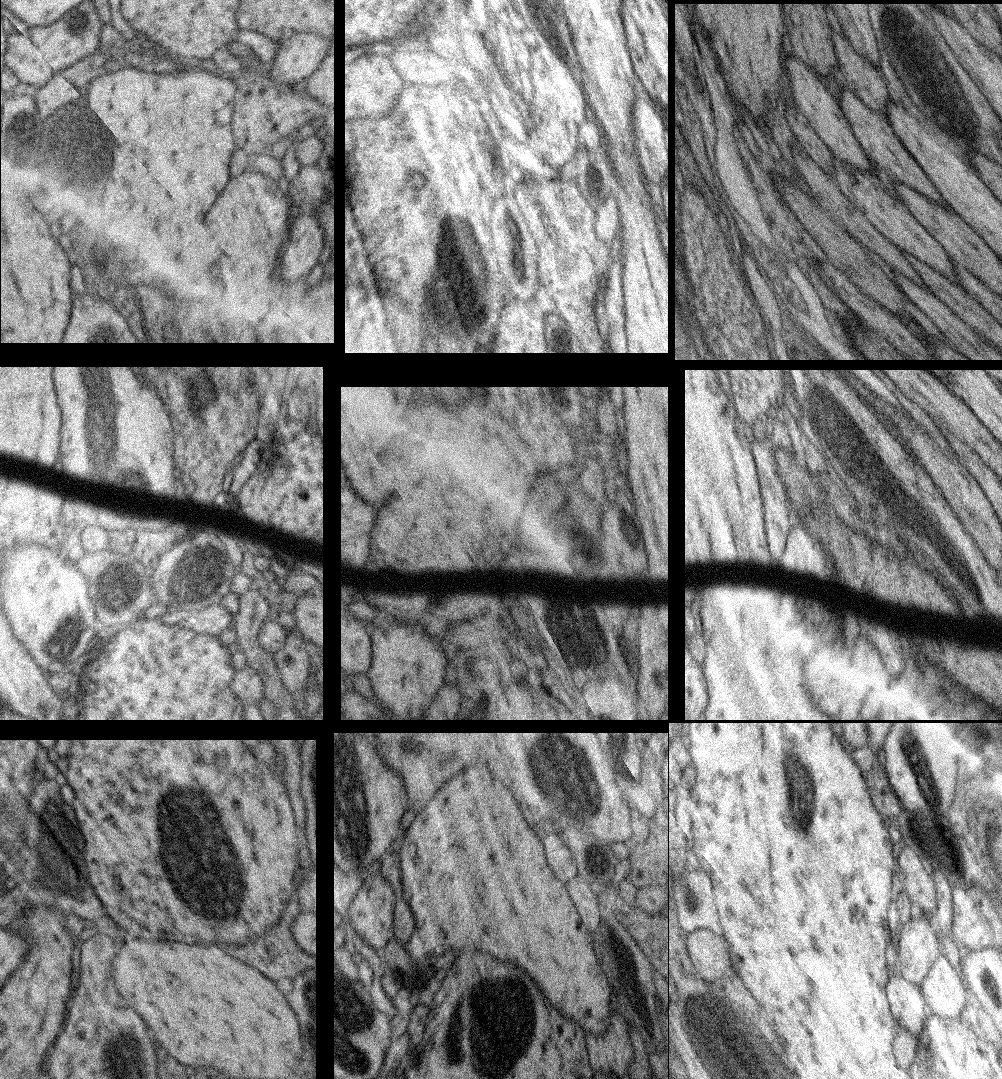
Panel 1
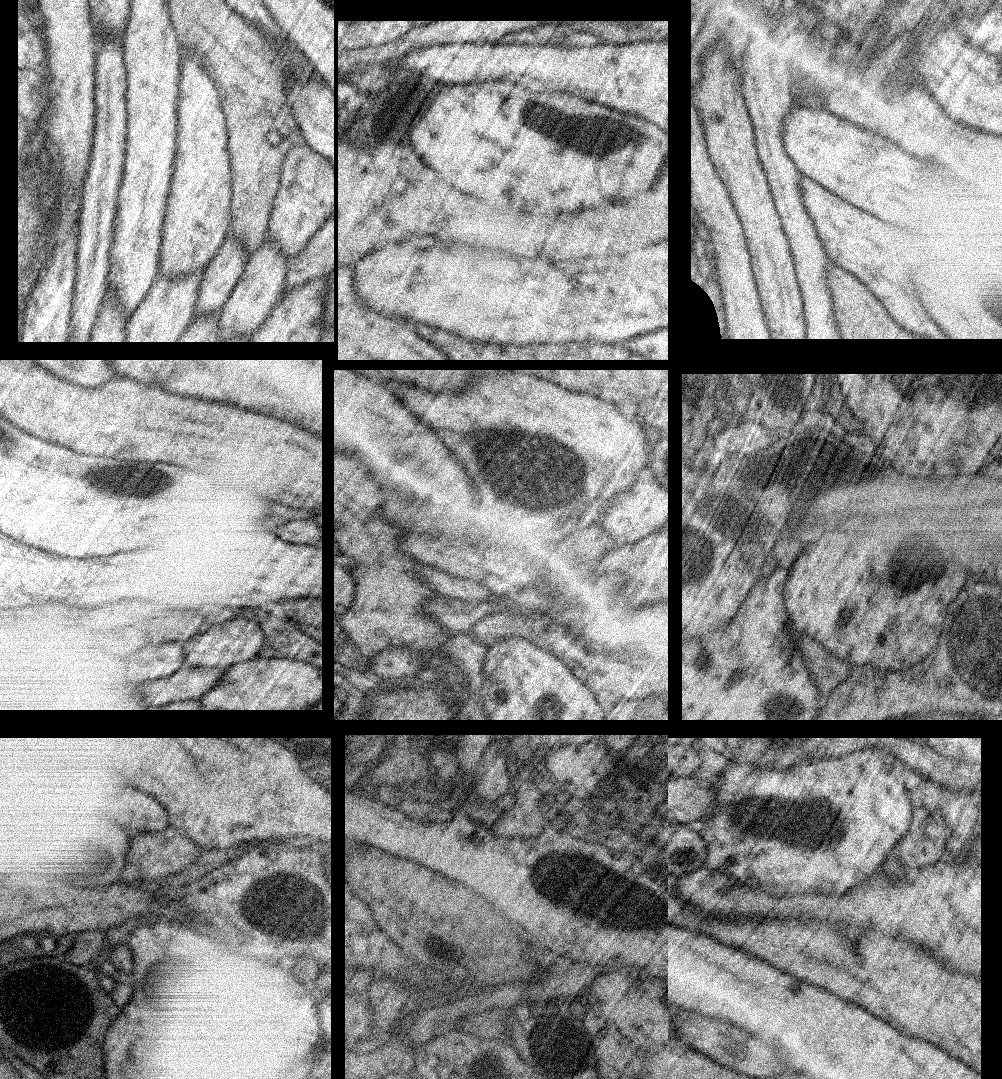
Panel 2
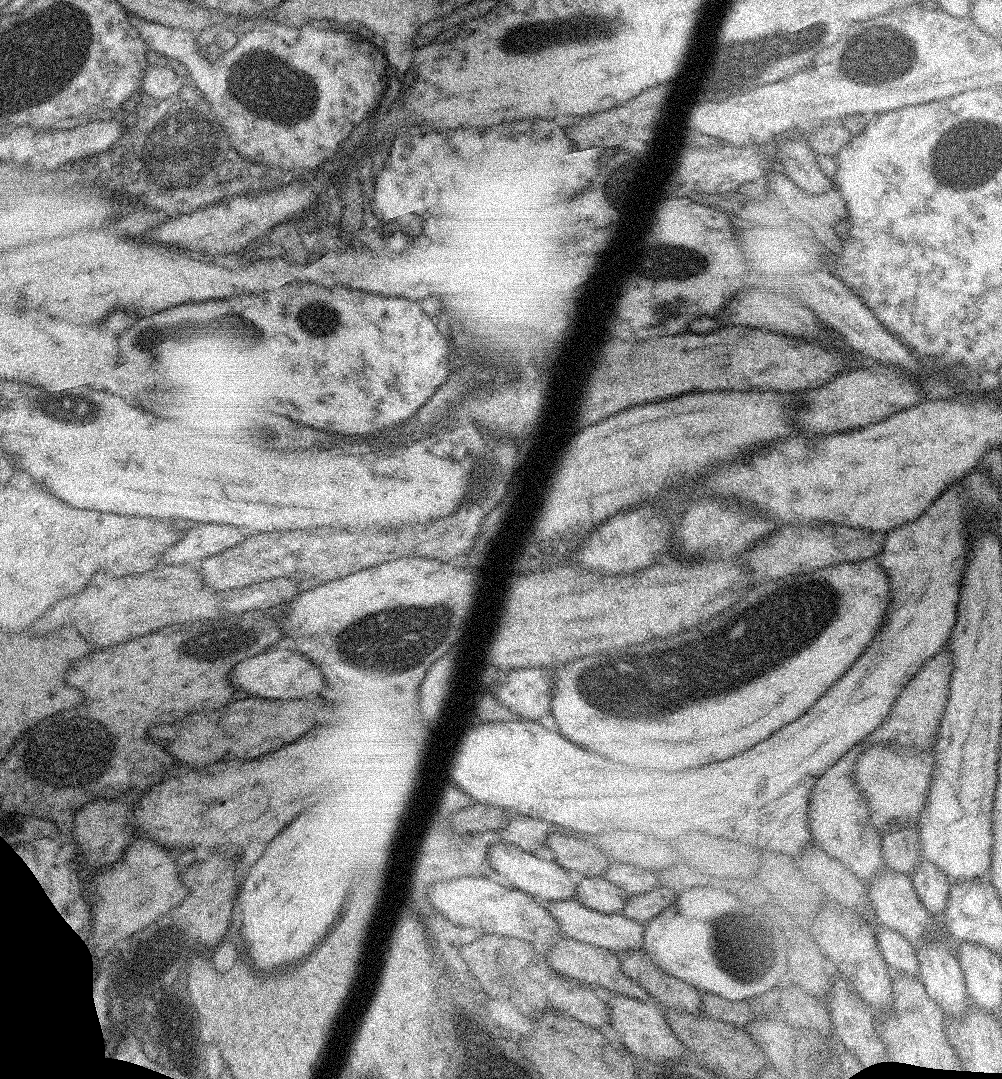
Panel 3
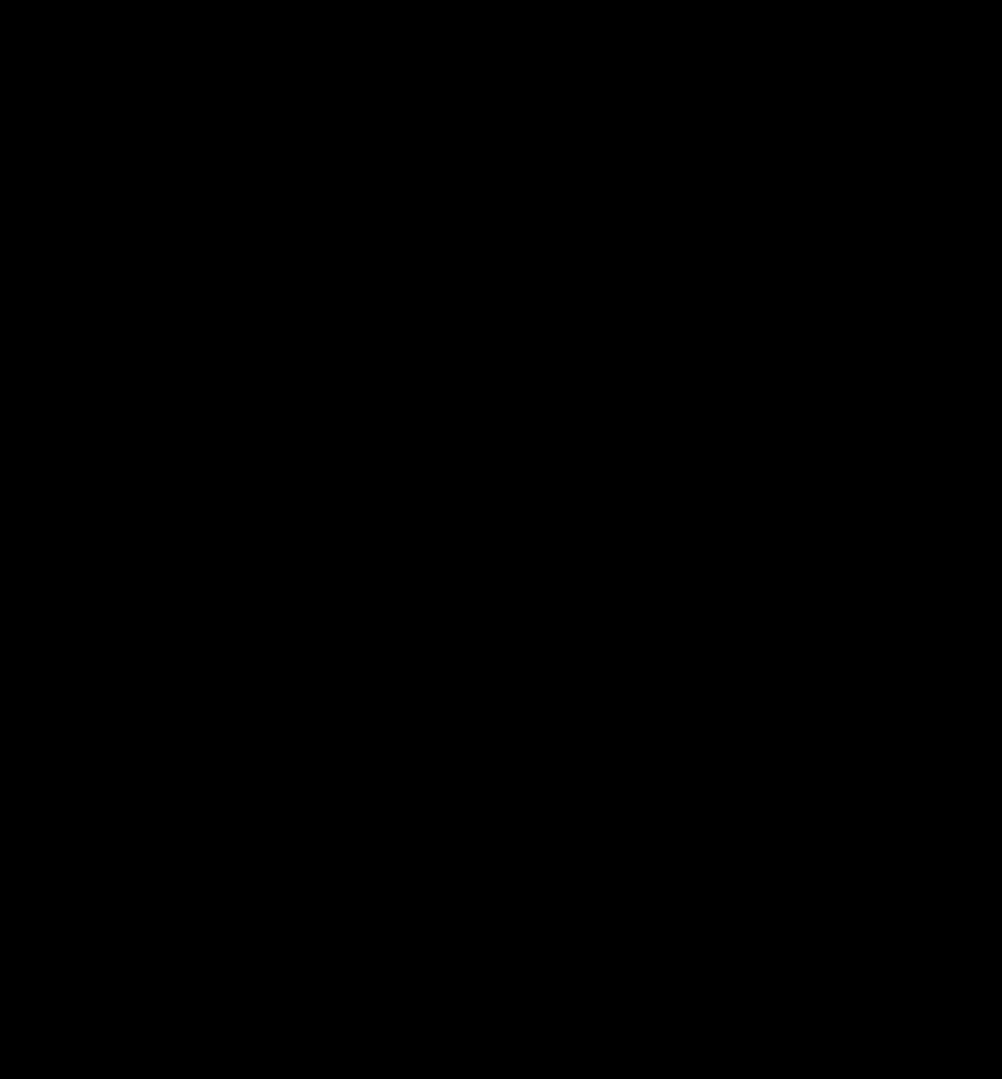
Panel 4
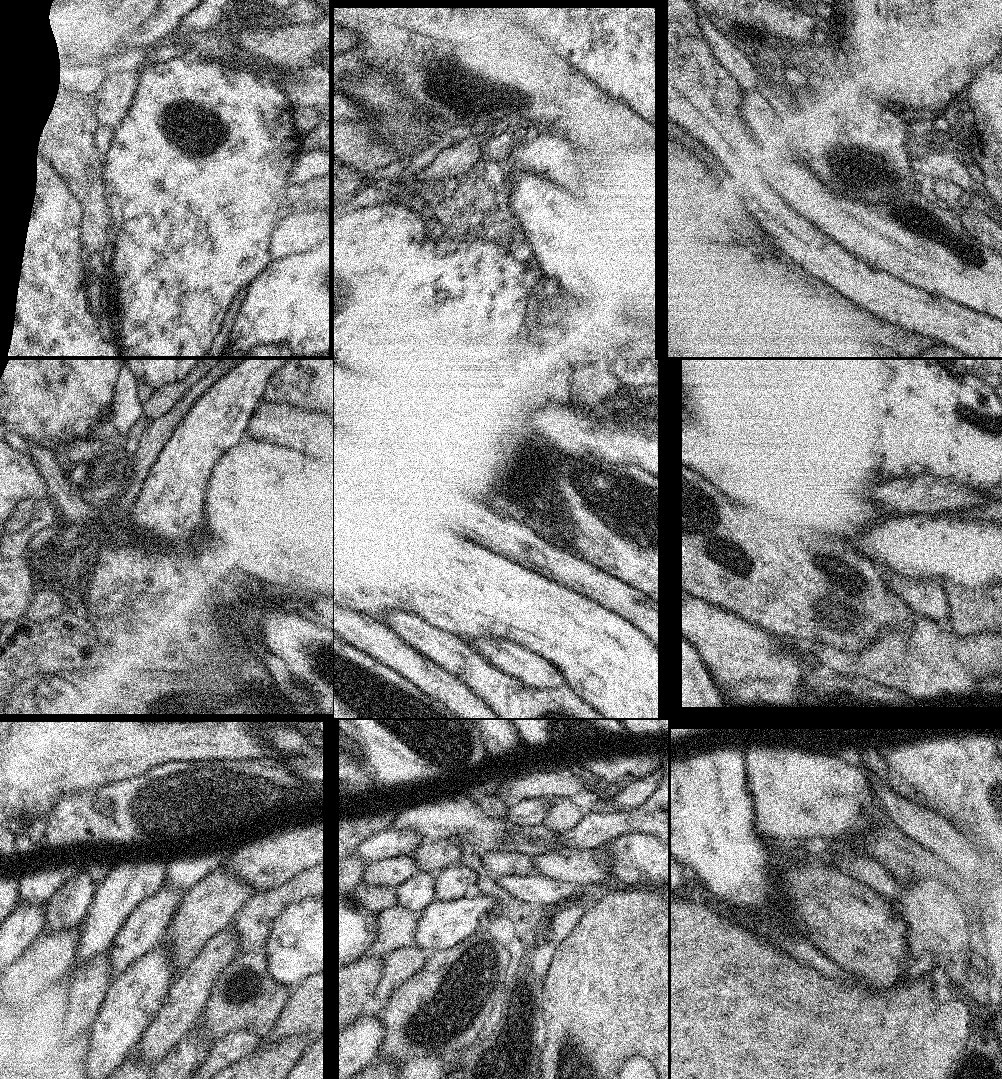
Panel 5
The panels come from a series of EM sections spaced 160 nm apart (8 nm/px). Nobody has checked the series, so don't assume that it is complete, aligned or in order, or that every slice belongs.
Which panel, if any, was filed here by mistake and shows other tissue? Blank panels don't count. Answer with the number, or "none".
1

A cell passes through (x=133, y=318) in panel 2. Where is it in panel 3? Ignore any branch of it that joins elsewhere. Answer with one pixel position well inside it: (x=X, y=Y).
(x=974, y=915)

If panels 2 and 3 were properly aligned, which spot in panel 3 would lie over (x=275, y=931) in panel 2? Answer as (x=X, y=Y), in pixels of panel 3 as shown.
(x=885, y=78)

